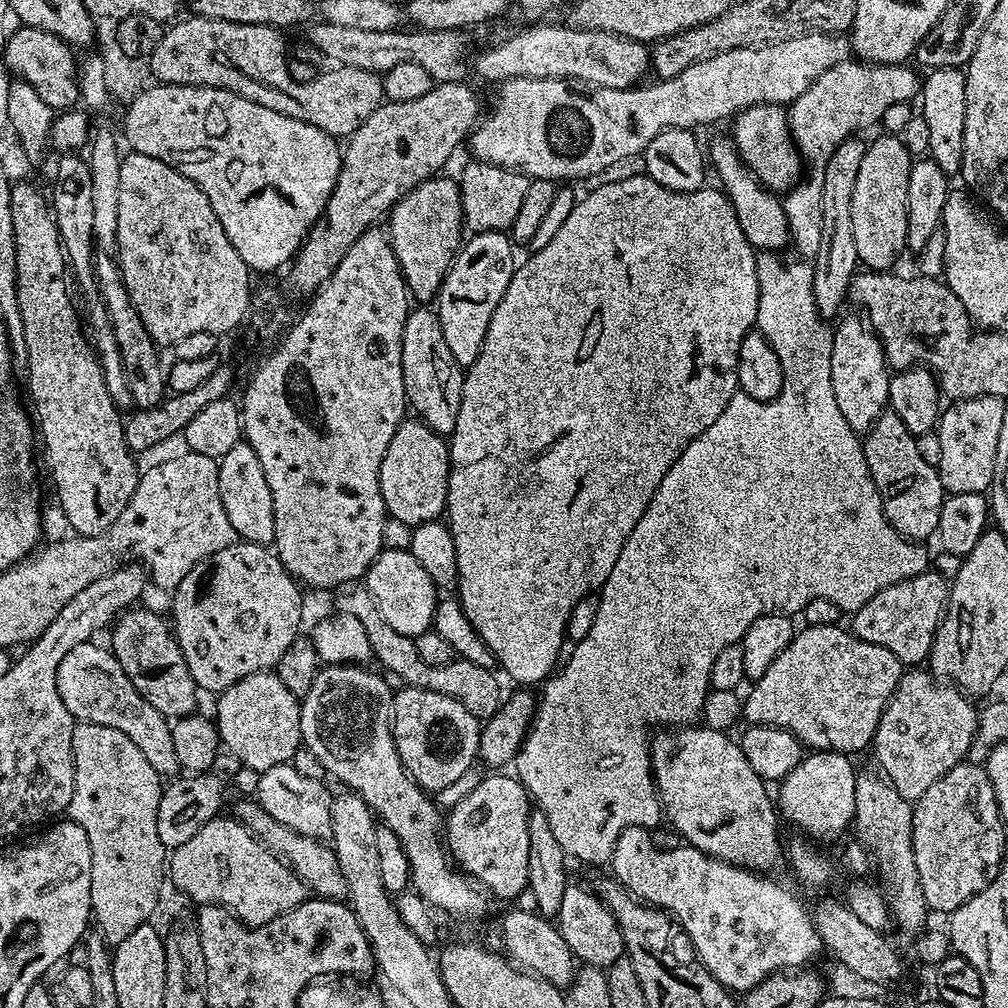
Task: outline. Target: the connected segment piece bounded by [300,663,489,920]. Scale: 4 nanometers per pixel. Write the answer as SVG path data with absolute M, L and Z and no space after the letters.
M355 663L321 667L310 694L300 700L300 738L303 747L317 756L329 777L341 780L345 789L357 792L371 806L381 825L398 834L412 867L410 884L416 895L421 896L433 909L442 908L464 920L474 920L487 910L489 897L471 879L458 871L450 859L442 843L442 812L440 816L432 801L435 799L412 781L411 776L404 771L404 763L400 761L392 737L393 689L388 689L389 681L379 671L371 672L368 668L370 667L357 666Z

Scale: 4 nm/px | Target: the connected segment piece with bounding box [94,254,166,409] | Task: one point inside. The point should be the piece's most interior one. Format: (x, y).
(145, 374)

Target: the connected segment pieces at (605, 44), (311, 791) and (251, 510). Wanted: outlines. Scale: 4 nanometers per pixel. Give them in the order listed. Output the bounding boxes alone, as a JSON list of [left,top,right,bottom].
[[474,22,650,88],[254,763,333,840],[218,442,275,545]]

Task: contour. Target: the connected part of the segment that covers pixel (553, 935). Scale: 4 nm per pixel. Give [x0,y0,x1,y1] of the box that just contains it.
[500,907,578,990]

